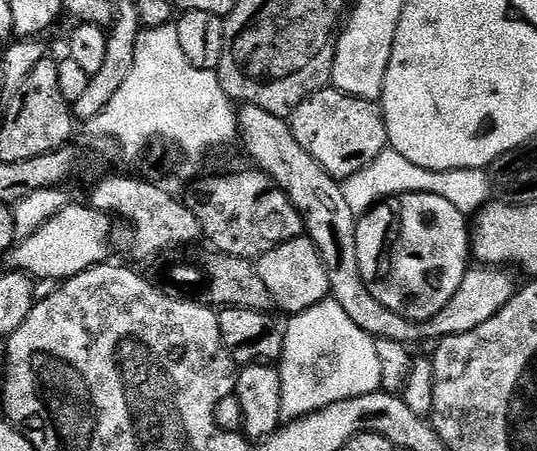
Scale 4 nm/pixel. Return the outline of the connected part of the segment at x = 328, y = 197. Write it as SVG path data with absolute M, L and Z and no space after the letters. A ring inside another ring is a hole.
M251 103L239 106L238 139L246 146L255 168L263 171L296 205L302 218L305 238L316 245L320 253L320 261L324 261L324 269L328 269L330 285L329 298L335 299L352 317L353 323L360 325L364 333L374 340L396 341L407 345L421 344L426 338L446 339L450 335L468 333L476 329L476 325L484 325L513 297L516 284L509 270L489 265L474 265L467 270L464 281L460 281L460 289L456 289L456 297L436 313L436 317L424 319L405 319L392 309L380 305L372 293L368 293L368 285L364 285L364 277L360 277L360 260L356 257L356 229L358 219L348 209L348 201L344 201L342 183L329 175L304 149L300 149L300 141L292 137L289 122L283 116L273 115Z

